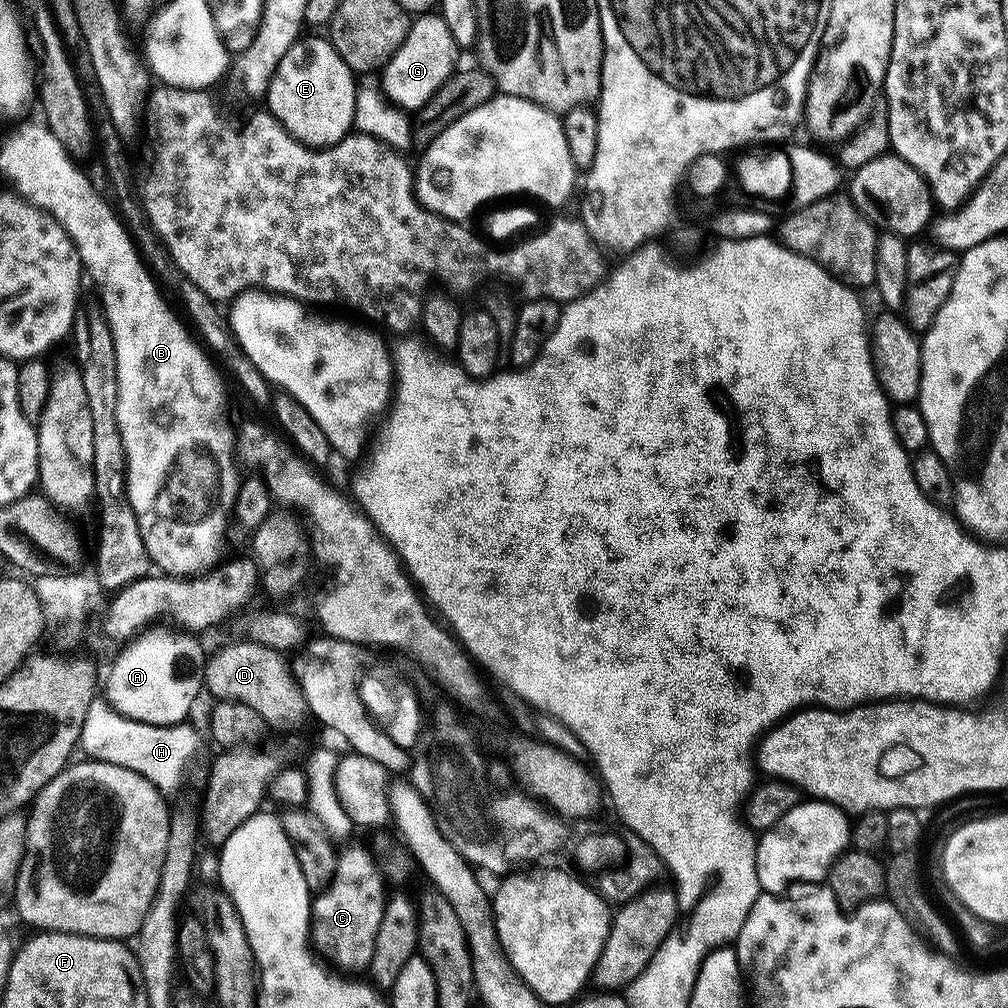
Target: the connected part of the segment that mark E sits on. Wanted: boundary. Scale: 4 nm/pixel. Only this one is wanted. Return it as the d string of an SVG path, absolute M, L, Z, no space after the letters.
M323 35L297 40L274 70L266 93L267 111L296 140L309 148L328 148L353 131L357 77Z

